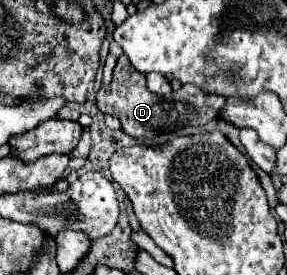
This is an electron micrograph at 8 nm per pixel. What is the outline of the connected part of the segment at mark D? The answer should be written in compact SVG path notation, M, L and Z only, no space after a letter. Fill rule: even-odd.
M122 54L114 66L112 82L102 84L96 94L96 104L104 114L114 114L122 122L122 130L138 140L148 140L164 132L174 132L182 126L204 126L216 118L218 110L224 106L224 96L214 96L194 88L194 84L182 84L180 90L166 96L158 96L146 88L146 74L140 74L132 68L130 60Z

